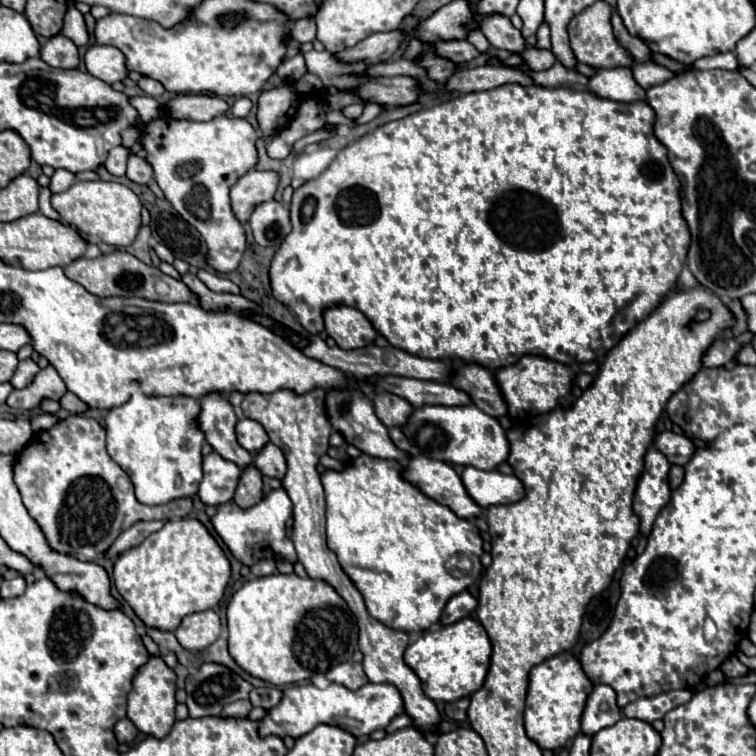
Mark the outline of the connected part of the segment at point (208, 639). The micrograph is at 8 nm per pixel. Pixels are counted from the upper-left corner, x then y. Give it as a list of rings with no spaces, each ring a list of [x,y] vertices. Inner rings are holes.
[[[213,610],[185,616],[181,626],[175,630],[177,642],[189,652],[205,650],[219,638],[219,634],[221,634],[221,622]]]

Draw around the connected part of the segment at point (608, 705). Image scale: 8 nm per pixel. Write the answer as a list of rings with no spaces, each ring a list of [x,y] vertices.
[[[597,684],[585,702],[585,710],[581,716],[581,732],[593,736],[601,728],[613,726],[621,718],[621,710],[615,702],[613,688],[605,684]]]

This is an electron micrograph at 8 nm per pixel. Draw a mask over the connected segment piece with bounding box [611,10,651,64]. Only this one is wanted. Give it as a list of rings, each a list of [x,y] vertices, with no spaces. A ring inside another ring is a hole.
[[[613,10],[613,16],[611,16],[611,24],[613,24],[613,32],[615,32],[617,42],[619,42],[639,64],[641,64],[641,62],[647,62],[651,50],[645,46],[643,40],[637,40],[635,36],[631,36],[631,34],[627,32],[627,28],[623,26],[621,16],[619,16],[615,10]]]

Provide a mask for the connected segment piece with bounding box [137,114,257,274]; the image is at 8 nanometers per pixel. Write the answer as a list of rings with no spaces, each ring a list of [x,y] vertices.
[[[217,116],[209,122],[157,118],[145,126],[137,122],[147,160],[165,198],[193,224],[207,244],[207,264],[215,272],[235,272],[245,250],[245,230],[229,208],[229,188],[257,162],[257,132],[243,118]]]

